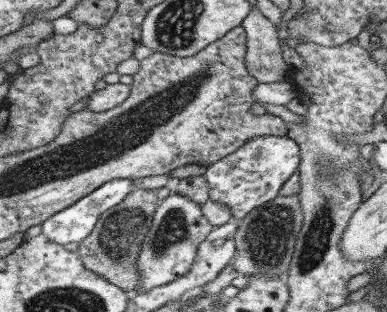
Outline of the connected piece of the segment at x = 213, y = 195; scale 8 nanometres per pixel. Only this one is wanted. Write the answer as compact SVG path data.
M287 134L284 136L255 136L236 152L207 165L203 177L209 188L209 198L225 204L232 216L241 221L253 208L275 199L282 185L299 170L299 144Z

